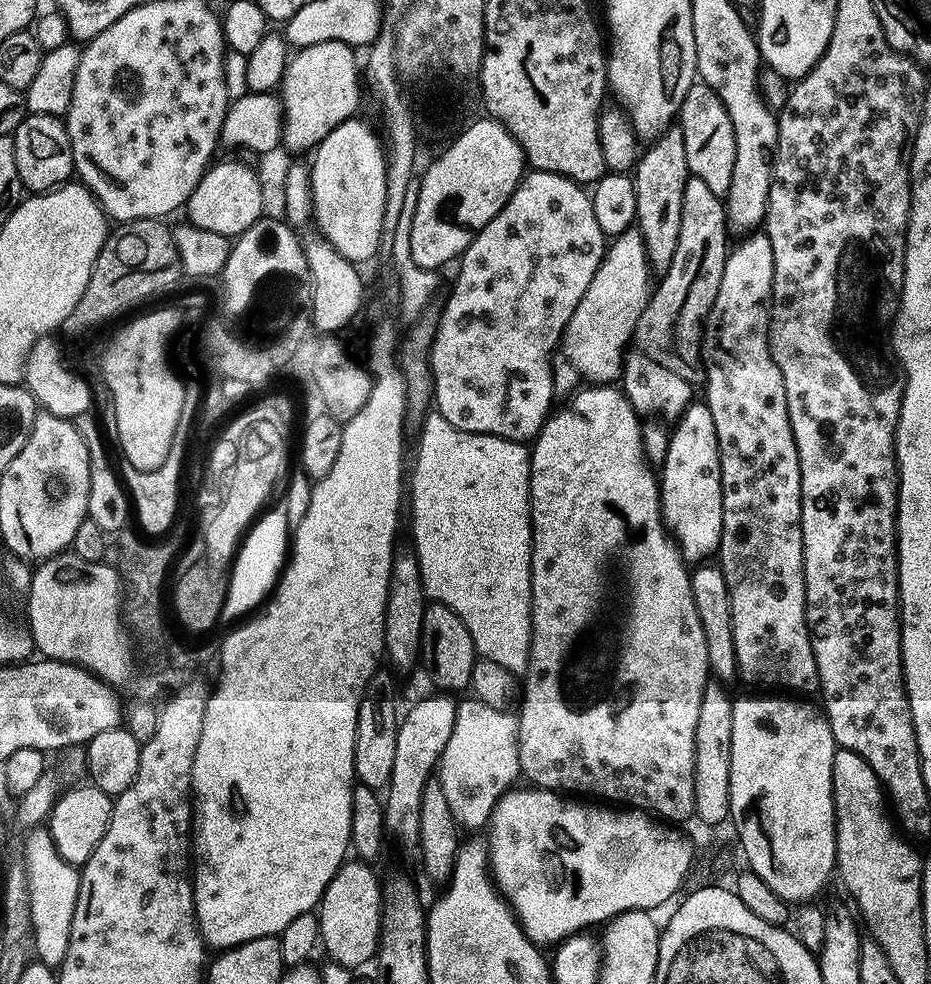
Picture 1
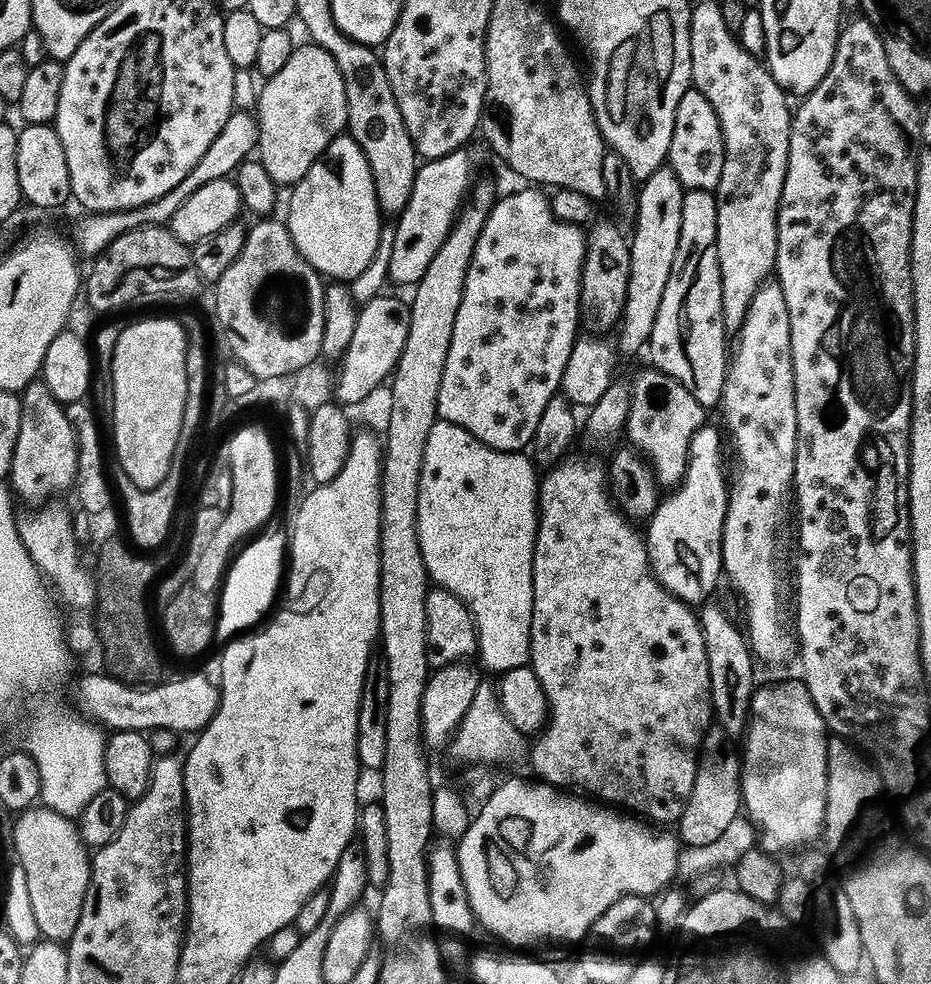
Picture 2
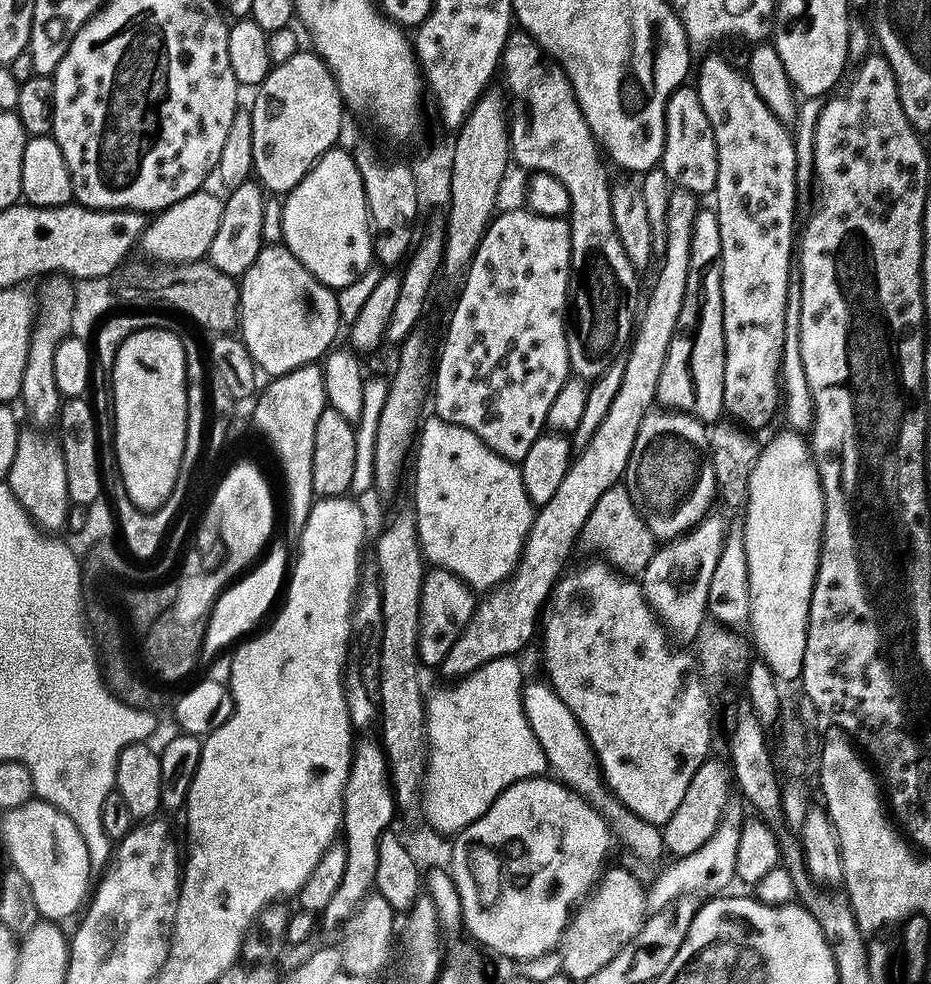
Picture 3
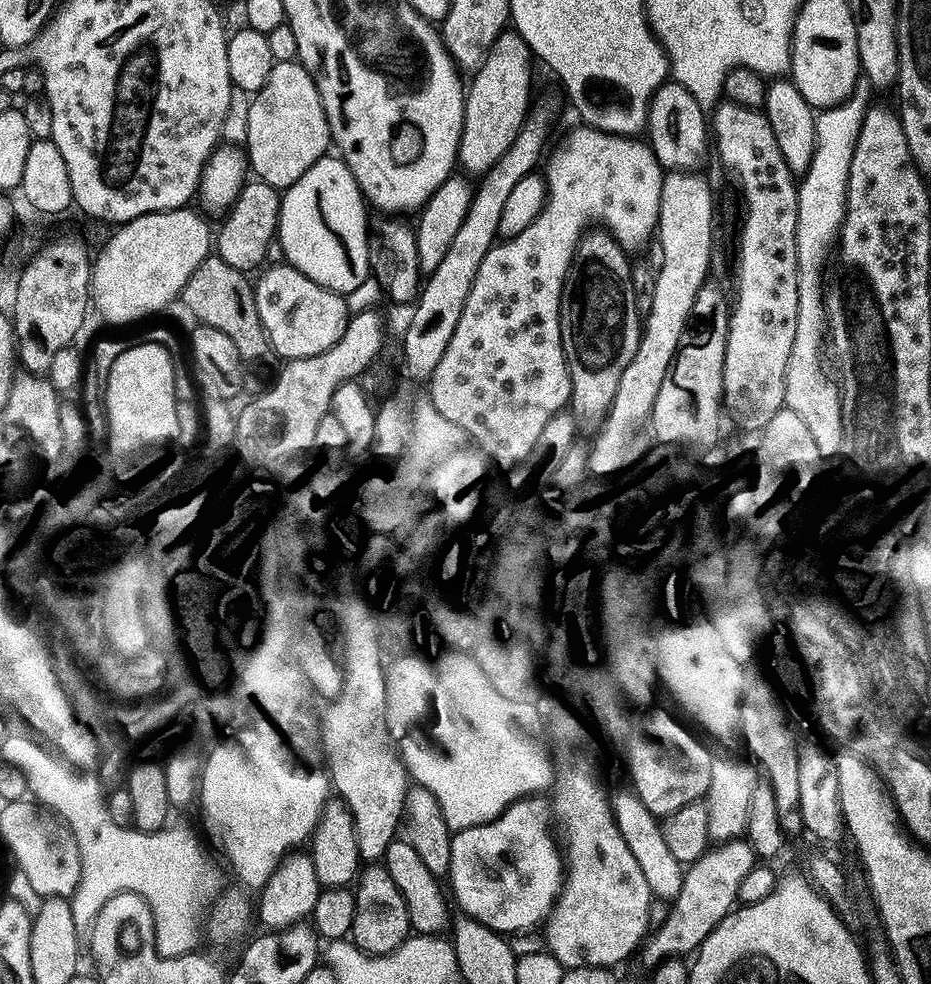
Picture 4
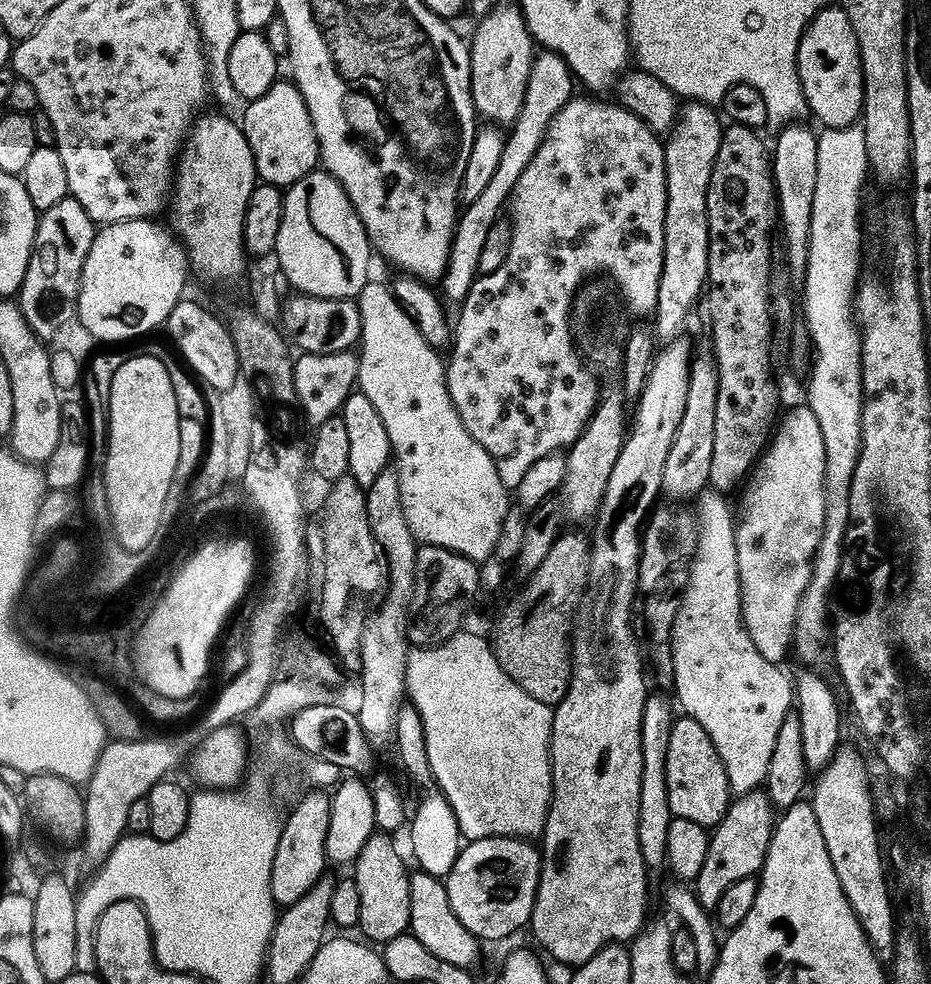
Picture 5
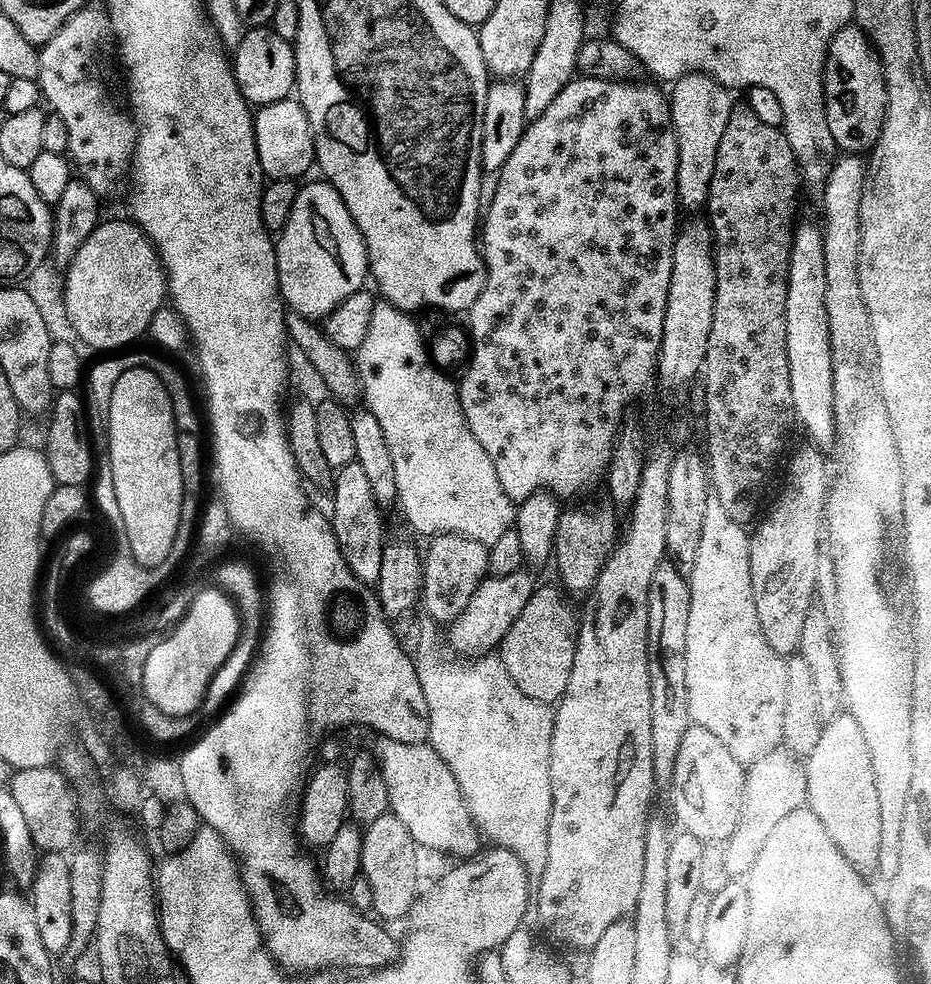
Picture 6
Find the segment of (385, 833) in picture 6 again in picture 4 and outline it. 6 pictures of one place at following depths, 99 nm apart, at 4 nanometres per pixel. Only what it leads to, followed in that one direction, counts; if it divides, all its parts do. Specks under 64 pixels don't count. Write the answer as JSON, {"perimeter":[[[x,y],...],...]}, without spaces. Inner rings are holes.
{"perimeter":[[[380,864],[367,865],[359,875],[357,886],[350,933],[352,943],[370,956],[386,956],[395,952],[410,935],[407,905],[401,892],[389,872]]]}

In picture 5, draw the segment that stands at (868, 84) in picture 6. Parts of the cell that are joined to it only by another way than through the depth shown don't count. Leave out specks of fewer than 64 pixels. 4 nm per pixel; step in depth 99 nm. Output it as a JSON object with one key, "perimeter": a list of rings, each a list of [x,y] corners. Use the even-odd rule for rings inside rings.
{"perimeter":[[[839,6],[821,8],[808,23],[797,50],[796,69],[800,74],[801,90],[808,103],[808,112],[821,120],[824,128],[847,128],[857,123],[864,98],[861,85],[852,76],[844,80],[844,44],[855,45],[856,35],[848,15]]]}

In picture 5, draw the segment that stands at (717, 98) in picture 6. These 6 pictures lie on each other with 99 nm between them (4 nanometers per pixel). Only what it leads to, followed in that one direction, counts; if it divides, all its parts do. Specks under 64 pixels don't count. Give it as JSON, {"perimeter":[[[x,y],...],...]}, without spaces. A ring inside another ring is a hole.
{"perimeter":[[[688,102],[679,109],[676,123],[663,141],[666,166],[666,242],[662,278],[658,282],[658,302],[654,313],[654,332],[661,341],[675,340],[684,319],[696,299],[701,299],[708,278],[708,219],[706,190],[710,186],[710,170],[718,158],[718,146],[725,125],[711,104]]]}

